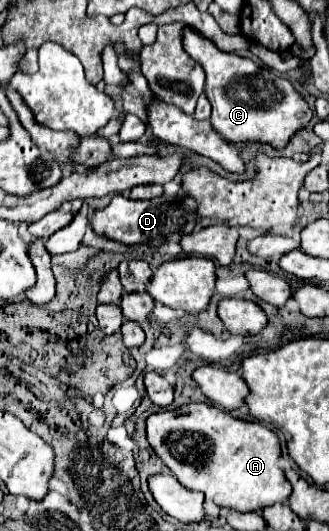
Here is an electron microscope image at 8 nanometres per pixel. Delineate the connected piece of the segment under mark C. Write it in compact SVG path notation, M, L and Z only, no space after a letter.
M185 27L183 35L187 39L187 55L205 71L205 95L213 105L211 123L221 137L227 141L261 141L285 147L289 137L309 123L313 111L285 77L273 75L273 71L255 65L247 57L217 49L213 41L201 37L191 27Z

